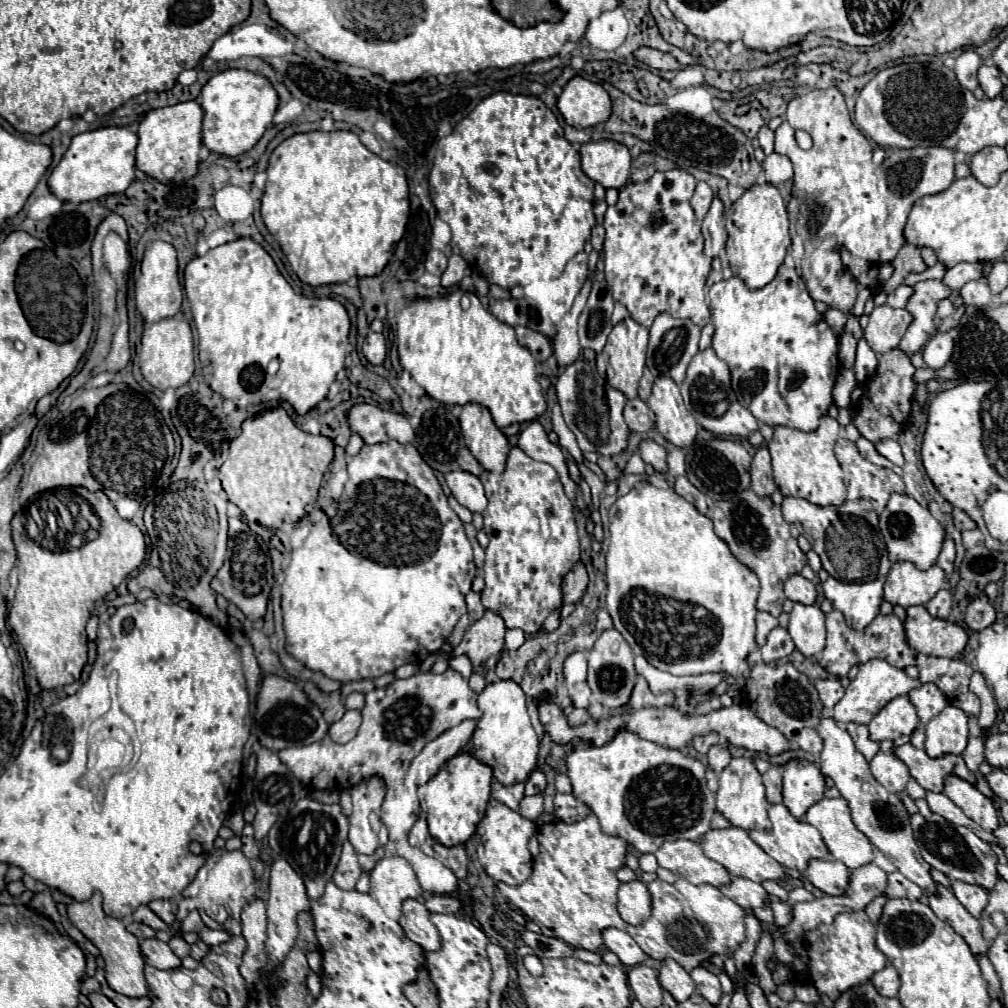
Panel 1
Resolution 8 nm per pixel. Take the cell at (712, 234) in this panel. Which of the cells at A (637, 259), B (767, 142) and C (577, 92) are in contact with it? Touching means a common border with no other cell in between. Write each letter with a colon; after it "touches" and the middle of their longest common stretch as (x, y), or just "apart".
A: touches (703, 242)
B: apart
C: apart

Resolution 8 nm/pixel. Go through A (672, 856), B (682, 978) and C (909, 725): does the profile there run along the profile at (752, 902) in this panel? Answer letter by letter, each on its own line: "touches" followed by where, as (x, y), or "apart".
A: touches (727, 883)
B: apart
C: apart

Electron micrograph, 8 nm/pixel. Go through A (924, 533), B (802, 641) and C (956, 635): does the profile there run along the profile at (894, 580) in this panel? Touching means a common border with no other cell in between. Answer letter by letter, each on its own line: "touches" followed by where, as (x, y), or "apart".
A: touches (914, 564)
B: apart
C: touches (916, 605)

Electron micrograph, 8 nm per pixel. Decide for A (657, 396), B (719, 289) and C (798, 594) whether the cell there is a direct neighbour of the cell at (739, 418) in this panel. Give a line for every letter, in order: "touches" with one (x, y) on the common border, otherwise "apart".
A: touches (687, 408)
B: touches (731, 385)
C: apart

